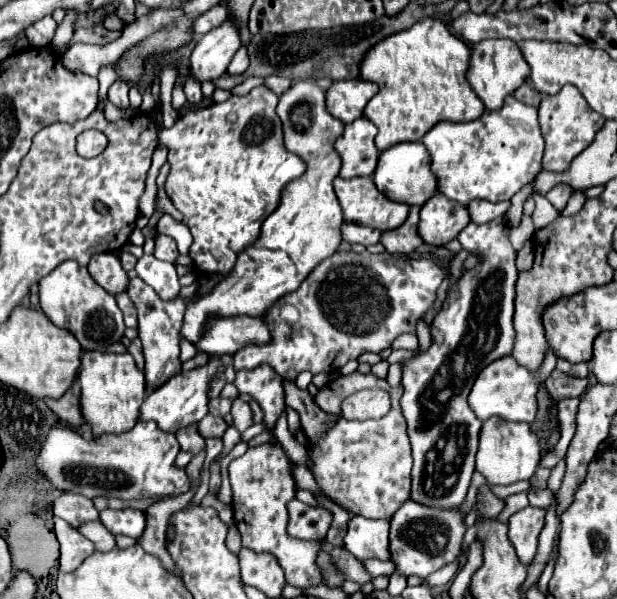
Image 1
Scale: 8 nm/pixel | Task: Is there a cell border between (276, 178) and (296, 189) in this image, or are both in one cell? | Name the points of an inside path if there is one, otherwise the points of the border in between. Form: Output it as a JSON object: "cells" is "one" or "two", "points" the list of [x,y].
{"cells":"two","points":[[276,210],[280,204],[283,188],[291,180],[295,180],[295,178],[303,175],[303,172],[307,169],[307,164],[305,163]]}

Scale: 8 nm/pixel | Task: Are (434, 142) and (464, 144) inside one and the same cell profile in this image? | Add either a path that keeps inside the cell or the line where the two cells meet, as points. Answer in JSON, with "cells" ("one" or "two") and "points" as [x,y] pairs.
{"cells":"one","points":[[447,148]]}

